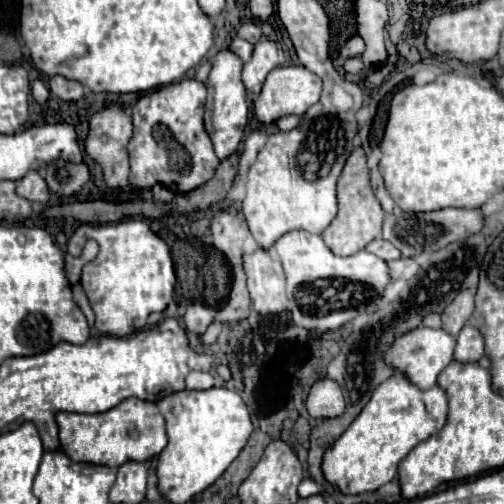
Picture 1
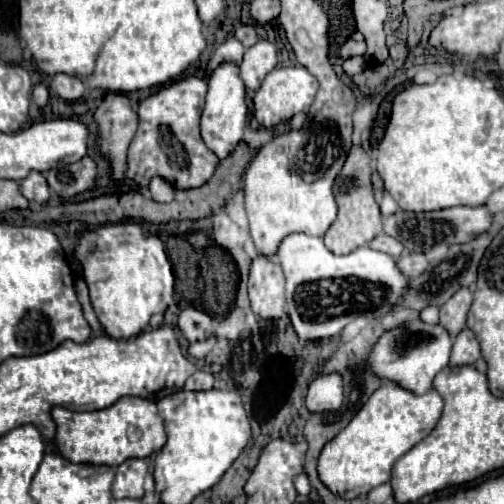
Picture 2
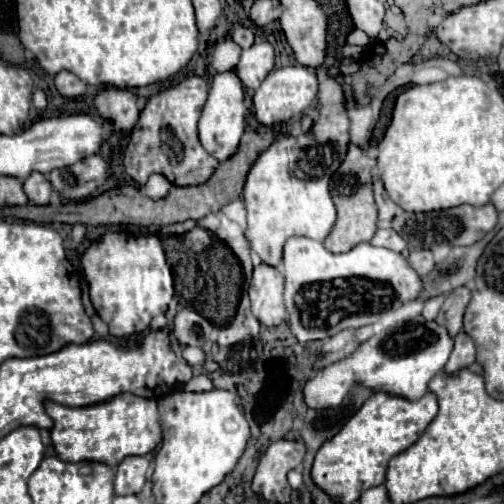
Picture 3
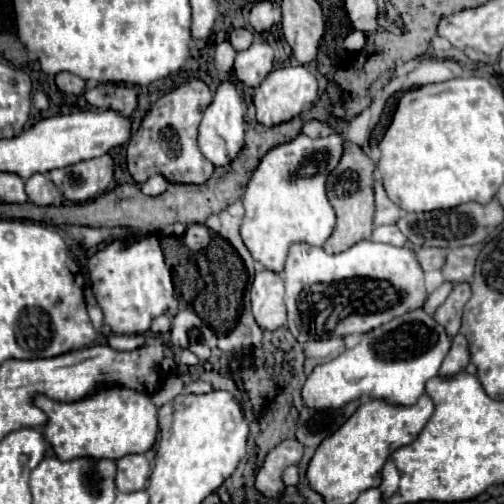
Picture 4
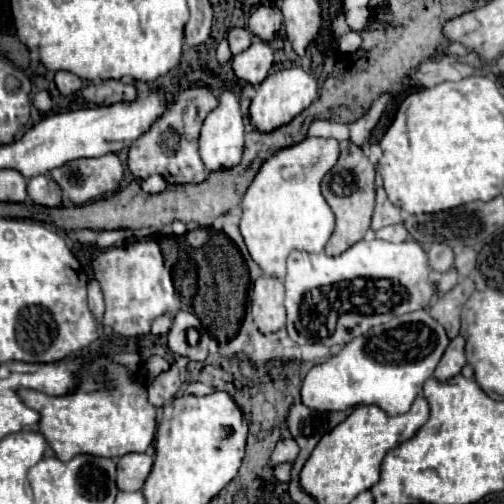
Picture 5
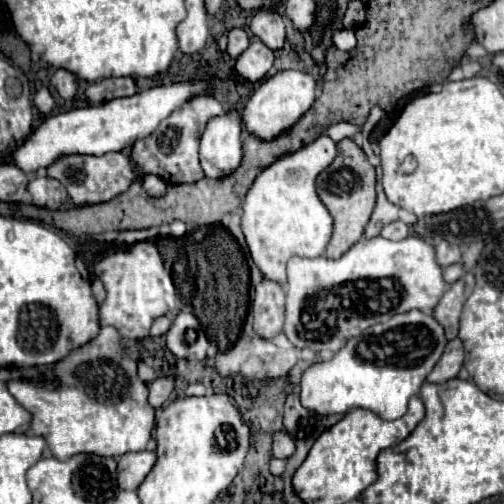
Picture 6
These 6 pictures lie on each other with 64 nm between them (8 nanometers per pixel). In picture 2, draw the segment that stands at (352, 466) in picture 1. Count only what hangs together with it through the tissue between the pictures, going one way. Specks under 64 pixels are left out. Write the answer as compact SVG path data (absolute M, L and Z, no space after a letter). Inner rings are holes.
M386 380L352 418L348 428L344 428L332 444L324 446L318 460L320 480L346 500L364 494L364 488L368 494L372 488L390 482L394 462L436 428L442 408L444 400L436 390L418 396L400 384Z

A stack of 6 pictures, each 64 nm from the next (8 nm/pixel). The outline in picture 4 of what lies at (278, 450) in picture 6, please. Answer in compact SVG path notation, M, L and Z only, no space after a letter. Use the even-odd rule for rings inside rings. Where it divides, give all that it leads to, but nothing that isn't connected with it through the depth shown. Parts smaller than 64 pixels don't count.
M282 440L274 450L264 458L256 474L256 490L266 498L280 498L286 490L282 474L288 466L296 466L302 458L304 446L298 440Z

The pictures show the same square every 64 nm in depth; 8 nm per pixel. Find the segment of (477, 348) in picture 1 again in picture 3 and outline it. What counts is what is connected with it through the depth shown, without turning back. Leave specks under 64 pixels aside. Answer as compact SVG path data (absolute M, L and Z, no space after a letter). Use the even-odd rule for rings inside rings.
M460 332L456 338L454 338L454 350L452 350L452 356L446 364L446 372L456 372L460 368L468 368L470 364L476 362L476 346L474 346L474 340L466 334L466 332Z

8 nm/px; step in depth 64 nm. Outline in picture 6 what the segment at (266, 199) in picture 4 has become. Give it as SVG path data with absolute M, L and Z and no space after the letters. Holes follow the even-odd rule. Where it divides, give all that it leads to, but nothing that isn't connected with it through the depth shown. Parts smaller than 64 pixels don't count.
M318 136L296 152L280 156L254 180L242 202L242 232L254 264L268 280L286 282L286 262L292 256L320 256L332 236L332 216L316 192L316 178L336 158L336 142Z

